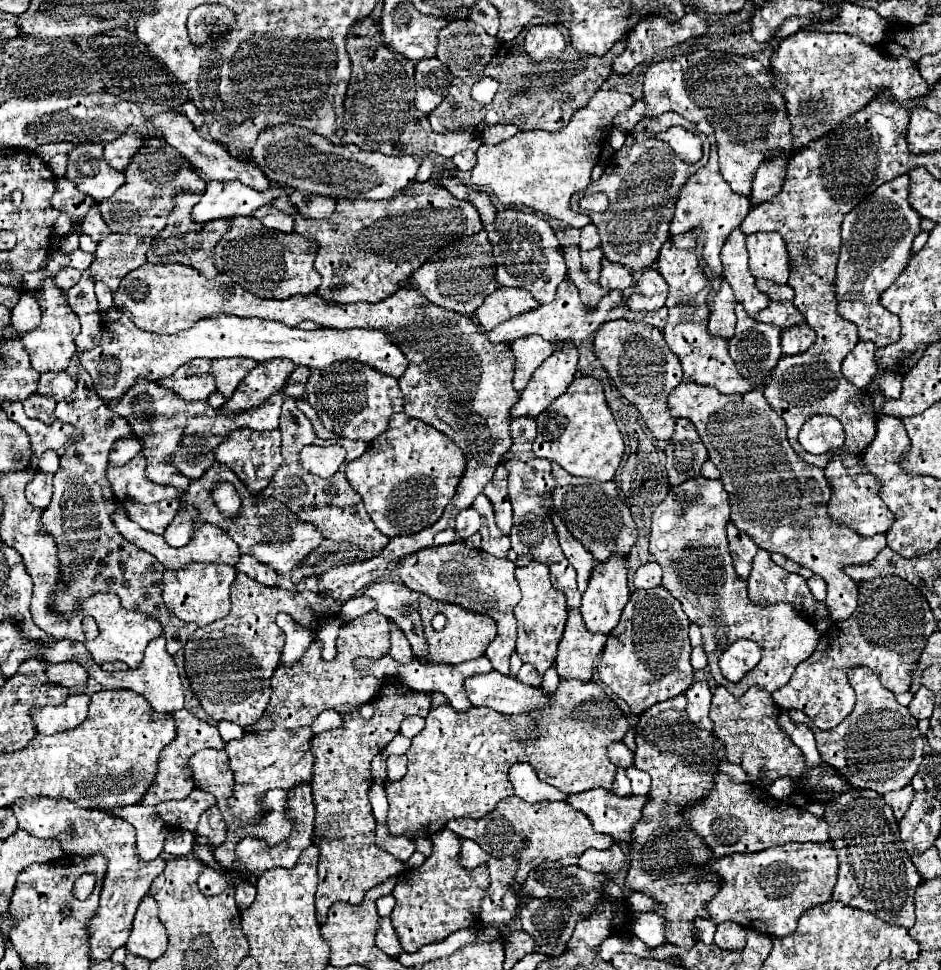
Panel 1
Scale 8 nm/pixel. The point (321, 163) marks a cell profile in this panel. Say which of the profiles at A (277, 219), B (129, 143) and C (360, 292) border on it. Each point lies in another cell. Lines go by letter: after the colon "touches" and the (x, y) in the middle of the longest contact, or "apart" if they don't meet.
A: apart
B: apart
C: touches (373, 199)

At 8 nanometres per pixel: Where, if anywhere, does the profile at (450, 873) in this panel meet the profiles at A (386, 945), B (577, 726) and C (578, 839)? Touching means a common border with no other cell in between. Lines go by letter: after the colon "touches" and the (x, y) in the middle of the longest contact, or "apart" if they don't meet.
A: touches (396, 933)
B: touches (438, 831)
C: touches (453, 832)

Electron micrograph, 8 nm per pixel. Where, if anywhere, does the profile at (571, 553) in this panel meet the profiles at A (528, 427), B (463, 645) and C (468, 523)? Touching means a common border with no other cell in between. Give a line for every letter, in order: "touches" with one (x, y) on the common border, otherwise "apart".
A: touches (556, 535)
B: apart
C: apart

